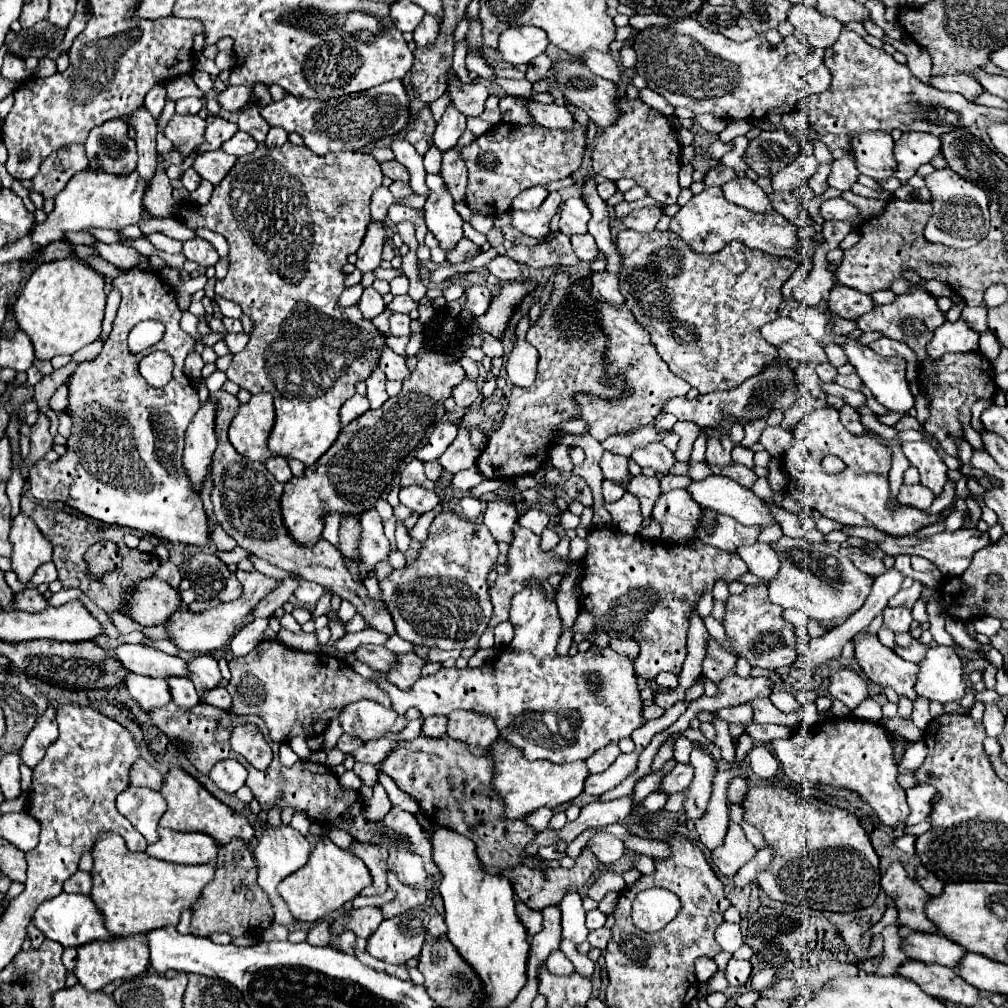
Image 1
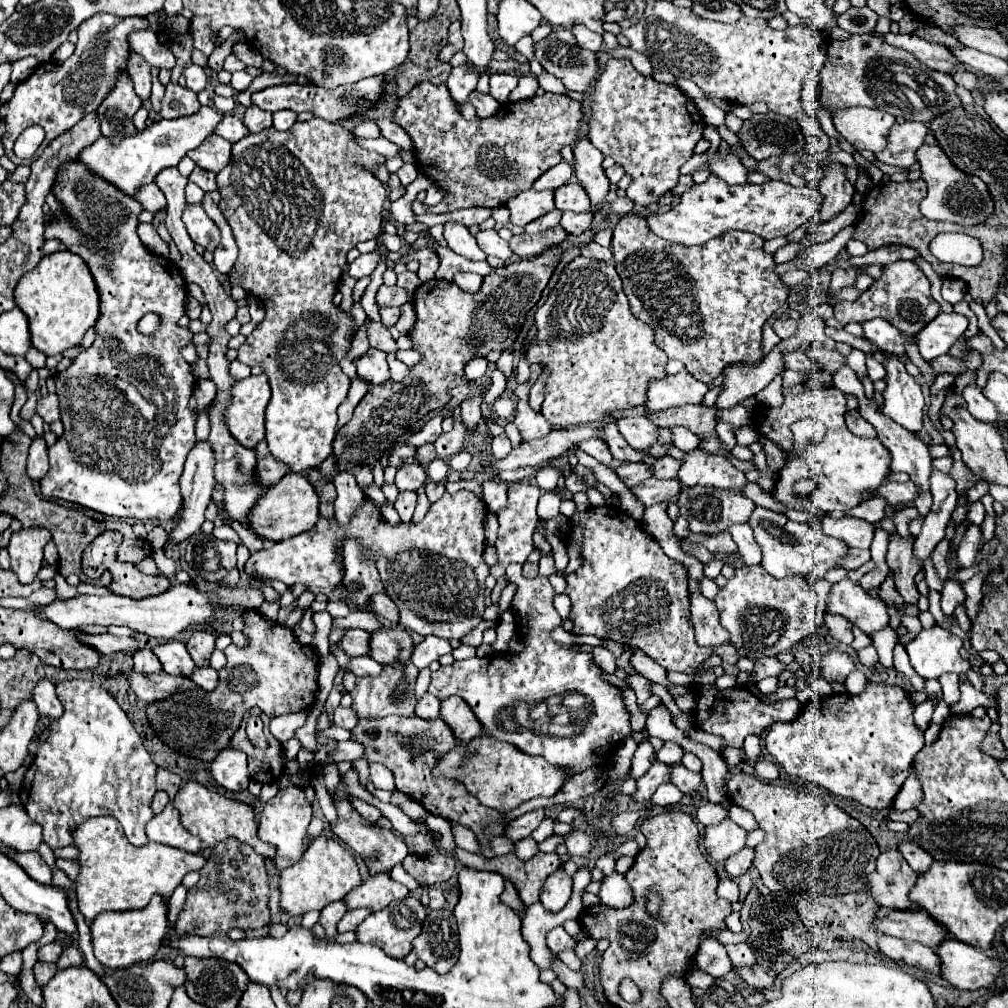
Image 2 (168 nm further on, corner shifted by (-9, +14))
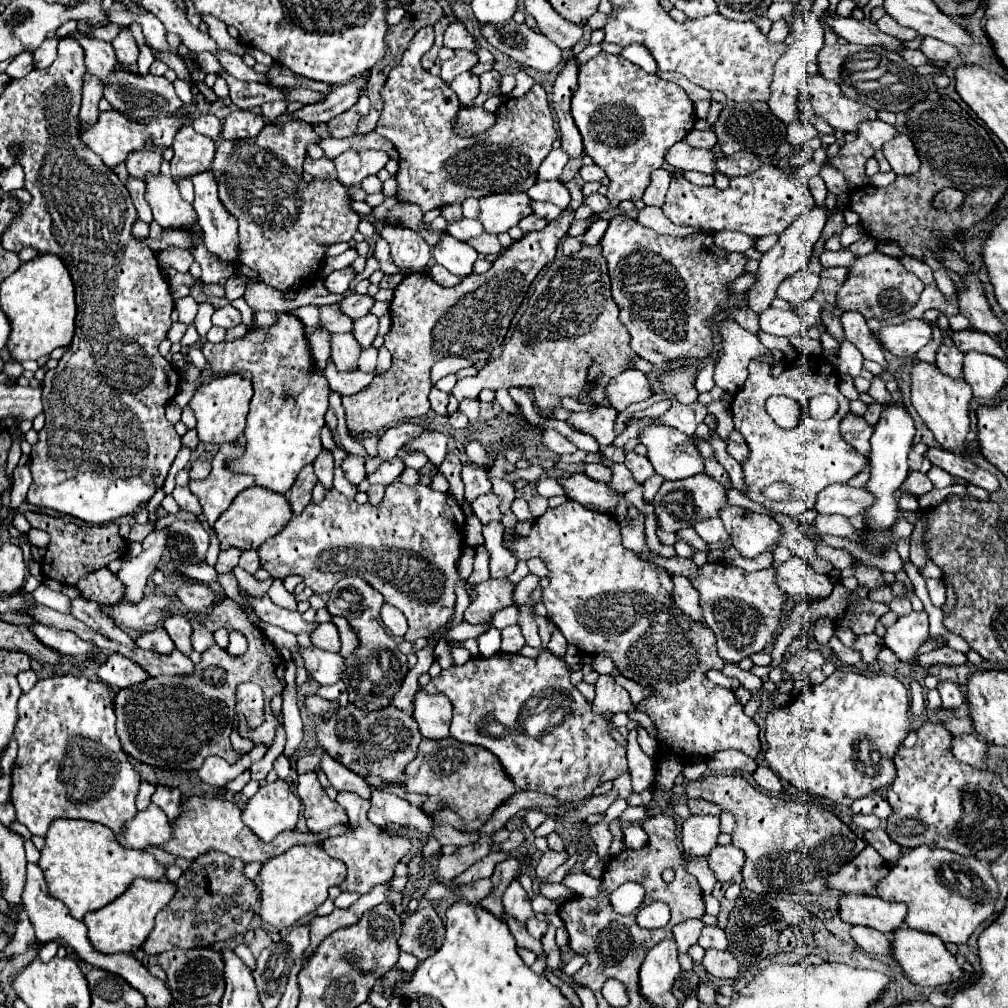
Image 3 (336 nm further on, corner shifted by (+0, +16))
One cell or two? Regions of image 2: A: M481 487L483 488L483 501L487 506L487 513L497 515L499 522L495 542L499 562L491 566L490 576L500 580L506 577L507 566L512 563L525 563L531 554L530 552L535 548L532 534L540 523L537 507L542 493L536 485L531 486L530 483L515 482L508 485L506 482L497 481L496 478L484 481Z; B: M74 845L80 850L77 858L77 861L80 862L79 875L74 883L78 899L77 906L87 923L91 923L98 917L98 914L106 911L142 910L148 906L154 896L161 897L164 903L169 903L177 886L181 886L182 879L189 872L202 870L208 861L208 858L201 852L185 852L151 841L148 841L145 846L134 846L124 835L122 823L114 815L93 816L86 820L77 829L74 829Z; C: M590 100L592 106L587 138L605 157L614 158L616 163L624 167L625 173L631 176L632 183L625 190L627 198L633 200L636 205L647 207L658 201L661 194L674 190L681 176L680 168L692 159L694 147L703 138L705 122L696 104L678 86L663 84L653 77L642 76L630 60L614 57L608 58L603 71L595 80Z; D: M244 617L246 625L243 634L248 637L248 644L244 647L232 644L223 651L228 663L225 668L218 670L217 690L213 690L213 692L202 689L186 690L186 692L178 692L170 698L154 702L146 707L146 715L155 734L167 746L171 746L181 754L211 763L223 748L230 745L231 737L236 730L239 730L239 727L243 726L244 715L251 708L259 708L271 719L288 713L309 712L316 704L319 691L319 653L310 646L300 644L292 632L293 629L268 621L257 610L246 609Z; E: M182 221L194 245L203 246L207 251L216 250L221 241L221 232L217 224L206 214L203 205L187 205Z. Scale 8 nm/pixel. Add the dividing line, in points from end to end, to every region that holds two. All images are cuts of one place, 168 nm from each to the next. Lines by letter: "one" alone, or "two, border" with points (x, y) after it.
A: two, border (509, 485), (507, 487), (508, 503), (496, 514)
B: one
C: one
D: one
E: one

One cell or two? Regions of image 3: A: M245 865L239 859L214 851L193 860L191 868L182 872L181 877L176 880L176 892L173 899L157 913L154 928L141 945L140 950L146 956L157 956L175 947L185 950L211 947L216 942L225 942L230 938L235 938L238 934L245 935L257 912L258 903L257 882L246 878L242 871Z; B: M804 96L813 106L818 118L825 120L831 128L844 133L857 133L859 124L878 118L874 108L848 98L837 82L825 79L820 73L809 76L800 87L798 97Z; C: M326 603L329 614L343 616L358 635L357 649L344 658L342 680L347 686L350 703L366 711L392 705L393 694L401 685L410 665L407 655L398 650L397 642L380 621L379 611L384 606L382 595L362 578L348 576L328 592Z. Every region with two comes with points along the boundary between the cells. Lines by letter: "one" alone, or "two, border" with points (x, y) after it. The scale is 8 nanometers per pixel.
A: one
B: one
C: one

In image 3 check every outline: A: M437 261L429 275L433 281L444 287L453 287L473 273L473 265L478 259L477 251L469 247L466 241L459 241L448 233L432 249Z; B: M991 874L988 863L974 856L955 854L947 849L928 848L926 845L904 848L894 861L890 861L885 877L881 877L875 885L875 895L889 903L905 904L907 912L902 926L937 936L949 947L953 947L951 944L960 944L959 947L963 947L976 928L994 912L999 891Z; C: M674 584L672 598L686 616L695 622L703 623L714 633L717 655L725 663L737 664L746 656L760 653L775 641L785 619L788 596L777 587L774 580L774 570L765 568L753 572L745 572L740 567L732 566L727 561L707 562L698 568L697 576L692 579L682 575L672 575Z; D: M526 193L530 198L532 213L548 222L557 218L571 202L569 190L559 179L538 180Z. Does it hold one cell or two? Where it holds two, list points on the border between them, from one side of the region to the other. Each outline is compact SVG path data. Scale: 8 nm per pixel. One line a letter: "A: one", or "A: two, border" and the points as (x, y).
A: two, border (436, 264), (440, 264), (460, 279)
B: one
C: two, border (690, 579), (689, 582), (697, 592), (697, 602), (701, 610), (701, 620), (703, 622)
D: two, border (530, 199), (554, 203), (561, 211)

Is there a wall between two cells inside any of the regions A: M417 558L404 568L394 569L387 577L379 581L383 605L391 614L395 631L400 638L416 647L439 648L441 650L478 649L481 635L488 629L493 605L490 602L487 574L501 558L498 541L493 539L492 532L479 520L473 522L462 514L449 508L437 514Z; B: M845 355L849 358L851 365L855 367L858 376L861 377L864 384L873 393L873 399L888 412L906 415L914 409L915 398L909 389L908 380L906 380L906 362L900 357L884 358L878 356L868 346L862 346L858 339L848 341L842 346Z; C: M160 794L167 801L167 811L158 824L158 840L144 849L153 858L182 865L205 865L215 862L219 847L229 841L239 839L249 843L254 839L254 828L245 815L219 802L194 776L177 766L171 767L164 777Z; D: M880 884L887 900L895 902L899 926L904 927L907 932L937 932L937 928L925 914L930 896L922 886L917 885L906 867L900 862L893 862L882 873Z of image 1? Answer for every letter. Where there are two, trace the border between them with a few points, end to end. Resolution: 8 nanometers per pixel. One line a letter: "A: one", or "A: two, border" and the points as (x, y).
A: one
B: one
C: two, border (158, 827), (166, 827), (177, 831), (206, 833), (220, 846)
D: one

